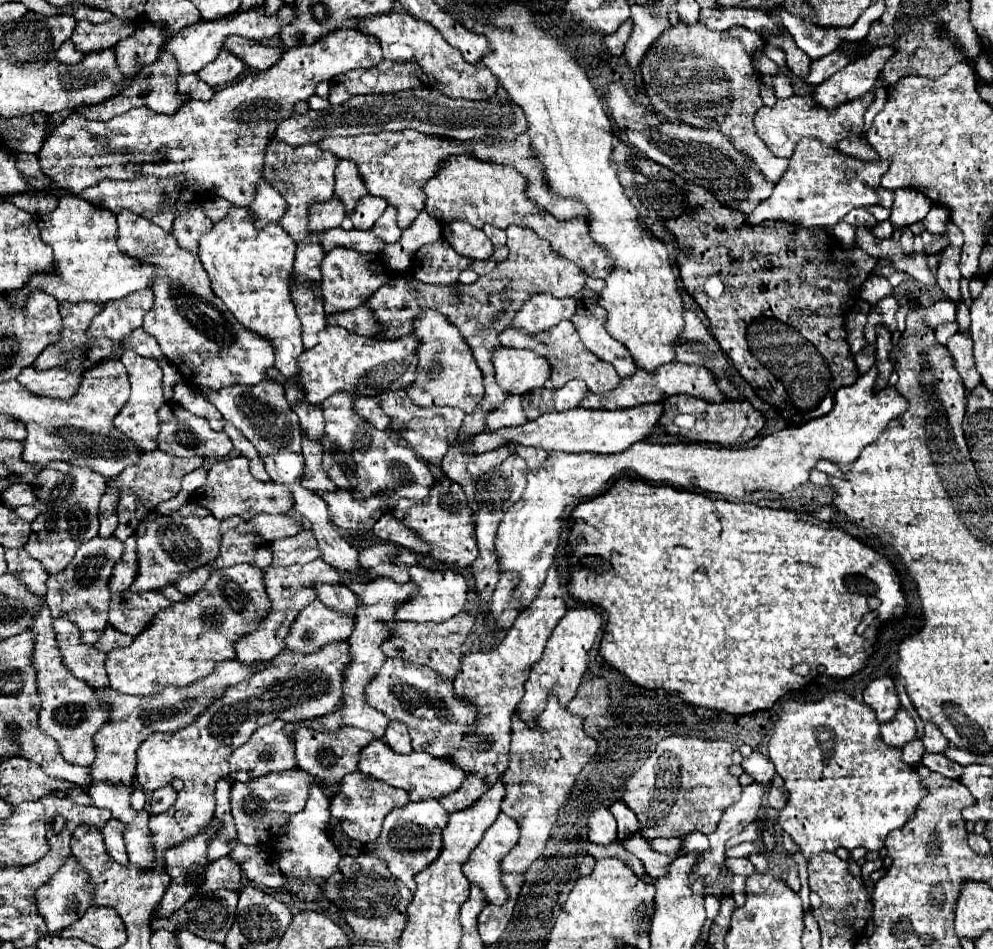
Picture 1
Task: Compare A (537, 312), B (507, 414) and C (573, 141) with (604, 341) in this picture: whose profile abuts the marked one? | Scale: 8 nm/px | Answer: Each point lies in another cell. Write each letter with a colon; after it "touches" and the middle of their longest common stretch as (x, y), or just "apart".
A: touches (576, 306)
B: apart
C: touches (613, 336)

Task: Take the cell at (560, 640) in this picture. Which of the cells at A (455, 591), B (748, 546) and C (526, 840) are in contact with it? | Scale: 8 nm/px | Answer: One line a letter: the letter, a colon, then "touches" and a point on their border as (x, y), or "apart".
A: apart
B: touches (594, 607)
C: touches (541, 713)

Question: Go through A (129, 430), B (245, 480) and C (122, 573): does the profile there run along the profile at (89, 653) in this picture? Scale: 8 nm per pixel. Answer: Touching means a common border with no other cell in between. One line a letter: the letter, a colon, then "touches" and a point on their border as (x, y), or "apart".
A: apart
B: apart
C: apart

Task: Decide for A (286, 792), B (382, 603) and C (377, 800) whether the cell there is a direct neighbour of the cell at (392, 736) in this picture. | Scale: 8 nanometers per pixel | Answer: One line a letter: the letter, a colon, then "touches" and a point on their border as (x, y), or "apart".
A: apart
B: touches (385, 728)
C: apart

